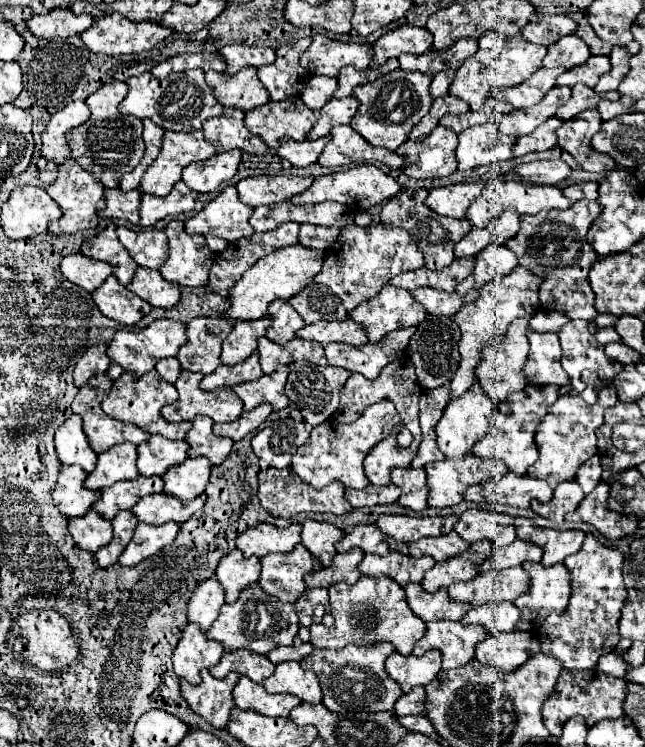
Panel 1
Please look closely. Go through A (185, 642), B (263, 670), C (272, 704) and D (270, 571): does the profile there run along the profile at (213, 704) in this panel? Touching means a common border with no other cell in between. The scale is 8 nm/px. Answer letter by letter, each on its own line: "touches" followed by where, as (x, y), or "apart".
A: touches (200, 676)
B: touches (225, 676)
C: touches (233, 688)
D: apart

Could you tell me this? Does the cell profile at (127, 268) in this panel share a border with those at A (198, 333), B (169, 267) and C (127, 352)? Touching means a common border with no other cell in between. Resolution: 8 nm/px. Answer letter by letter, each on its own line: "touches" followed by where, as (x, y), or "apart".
A: apart
B: apart
C: apart

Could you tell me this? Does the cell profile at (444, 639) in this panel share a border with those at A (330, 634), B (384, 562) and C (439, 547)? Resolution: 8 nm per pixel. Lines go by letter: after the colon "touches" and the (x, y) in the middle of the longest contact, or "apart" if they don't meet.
A: touches (420, 637)
B: apart
C: apart

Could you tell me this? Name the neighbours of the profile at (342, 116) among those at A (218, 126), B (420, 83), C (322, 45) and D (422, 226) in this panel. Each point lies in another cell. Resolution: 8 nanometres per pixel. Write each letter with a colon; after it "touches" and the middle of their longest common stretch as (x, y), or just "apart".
A: apart
B: touches (358, 109)
C: apart
D: apart

